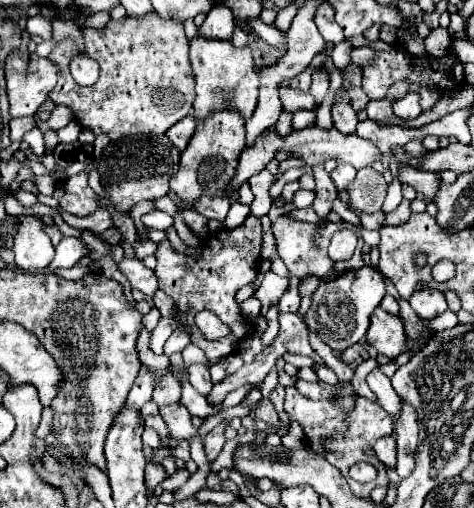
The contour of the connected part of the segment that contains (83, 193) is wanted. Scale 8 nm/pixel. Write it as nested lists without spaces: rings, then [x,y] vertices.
[[[86,173],[68,177],[64,183],[64,191],[66,193],[60,199],[62,211],[68,211],[78,217],[86,217],[98,209],[98,197],[96,197],[96,193],[92,193]]]

